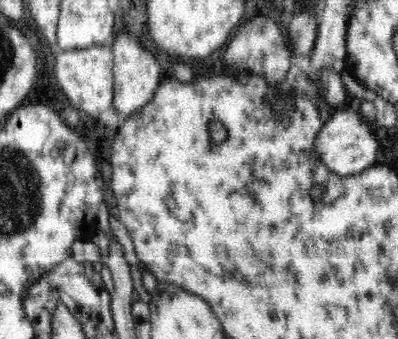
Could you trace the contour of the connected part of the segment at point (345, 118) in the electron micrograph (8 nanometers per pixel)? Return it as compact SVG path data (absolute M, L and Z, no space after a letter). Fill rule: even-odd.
M337 108L315 138L317 156L331 172L339 176L357 175L377 164L375 161L379 155L379 131L373 131L370 123L363 120L359 114L355 109Z

